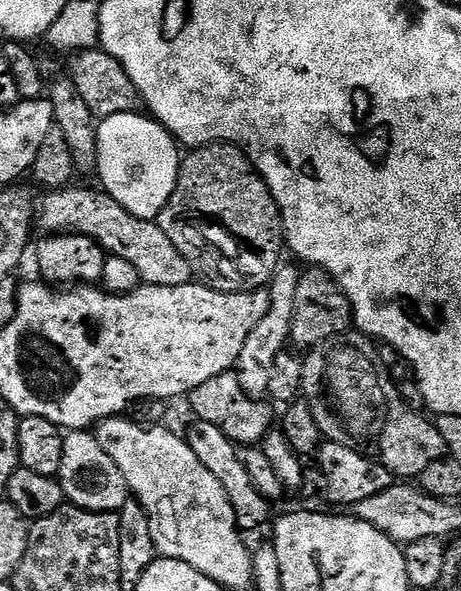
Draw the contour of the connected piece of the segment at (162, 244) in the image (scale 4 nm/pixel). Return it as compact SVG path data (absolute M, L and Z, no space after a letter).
M70 184L62 189L46 193L46 198L39 202L39 226L45 229L46 235L54 234L82 234L88 238L94 238L105 249L106 255L127 260L139 272L142 283L146 286L187 286L194 281L193 269L183 260L183 256L167 240L156 221L139 216L131 216L123 204L119 204L104 189L88 190L85 186Z

